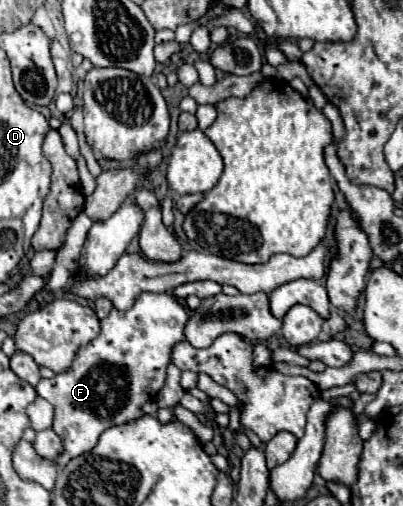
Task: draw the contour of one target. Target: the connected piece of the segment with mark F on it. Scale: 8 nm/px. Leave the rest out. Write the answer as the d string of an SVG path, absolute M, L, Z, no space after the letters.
M142 293L128 311L112 309L108 317L100 321L98 337L76 353L76 359L72 361L72 367L68 371L56 375L54 379L40 379L40 383L36 385L36 393L56 407L52 429L64 441L64 455L56 459L60 465L66 465L66 461L70 461L72 457L88 453L98 443L102 431L114 425L132 423L144 415L144 403L152 401L166 383L166 369L172 363L172 347L186 339L186 321L188 313L172 293Z

